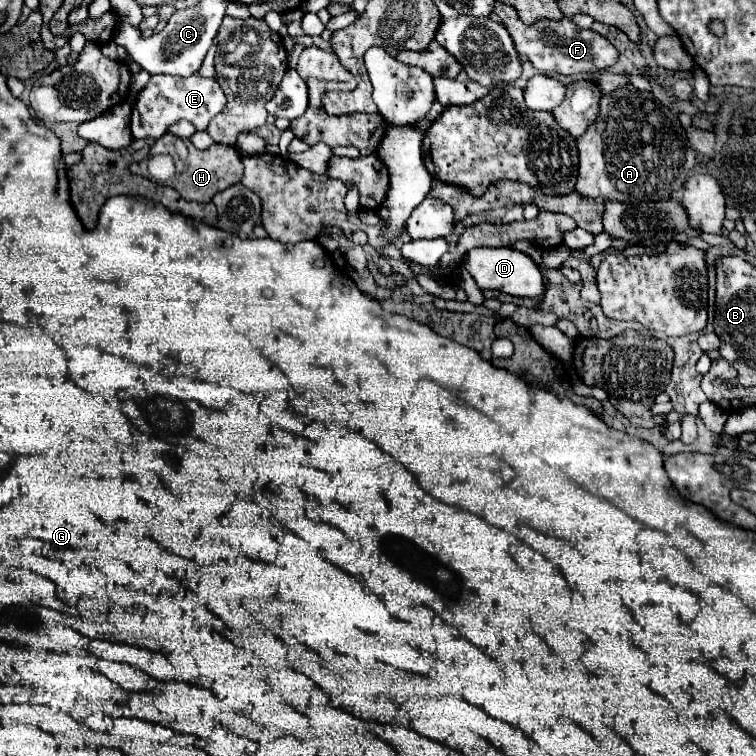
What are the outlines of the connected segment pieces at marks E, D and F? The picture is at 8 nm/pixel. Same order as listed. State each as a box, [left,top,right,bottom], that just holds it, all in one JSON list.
[[131,74,225,138],[463,246,543,296],[493,2,619,76]]

